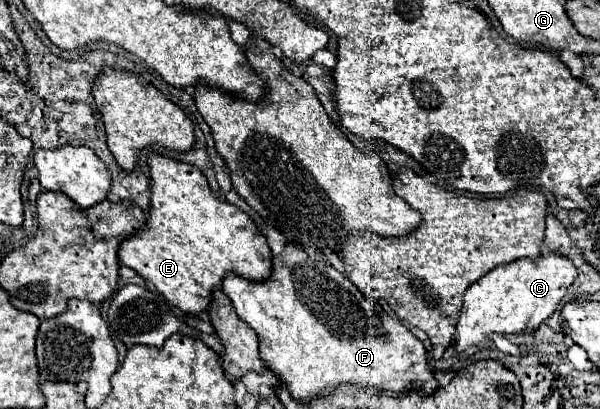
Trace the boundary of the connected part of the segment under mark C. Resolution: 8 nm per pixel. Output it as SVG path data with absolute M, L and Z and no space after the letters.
M541 251L537 259L515 259L511 263L499 265L497 269L491 269L487 275L483 275L479 281L469 285L463 301L463 311L457 323L457 333L455 333L455 349L463 353L469 347L479 347L489 333L519 333L523 329L531 331L537 329L541 321L551 317L557 311L559 301L567 293L567 287L577 279L579 271L573 265L571 259L567 259L559 251Z

